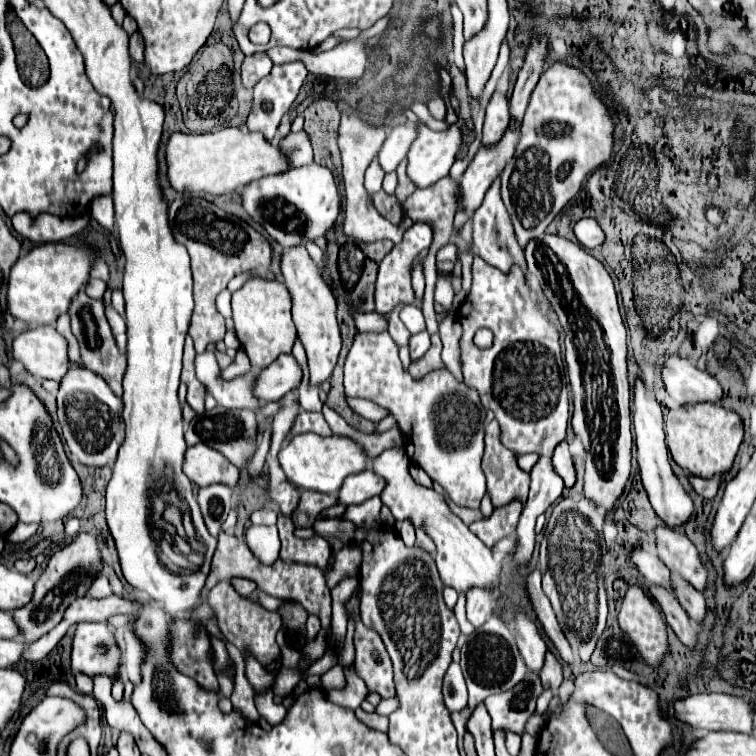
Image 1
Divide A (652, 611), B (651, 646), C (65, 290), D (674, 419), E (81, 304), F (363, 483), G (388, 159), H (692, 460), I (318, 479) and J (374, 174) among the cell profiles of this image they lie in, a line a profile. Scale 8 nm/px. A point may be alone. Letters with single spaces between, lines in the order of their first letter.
A B
C
D H
E
F
G
I
J

